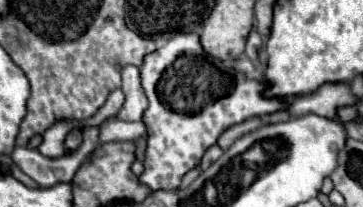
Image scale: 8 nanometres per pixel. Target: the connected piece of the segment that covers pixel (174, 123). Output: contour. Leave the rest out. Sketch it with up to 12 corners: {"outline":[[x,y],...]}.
{"outline":[[196,33],[150,53],[138,177],[174,191],[222,131],[286,107]]}

